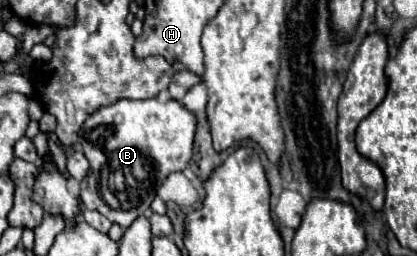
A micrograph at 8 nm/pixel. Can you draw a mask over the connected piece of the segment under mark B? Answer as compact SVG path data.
M120 99L112 105L96 109L96 113L92 113L84 121L78 133L78 145L84 151L86 159L90 161L88 175L80 181L82 205L86 209L102 213L104 217L108 217L108 221L118 223L124 229L130 227L142 213L148 211L160 183L172 171L182 171L188 165L192 157L194 131L196 131L196 117L174 99L166 103L160 103L156 99L144 99L144 101Z

